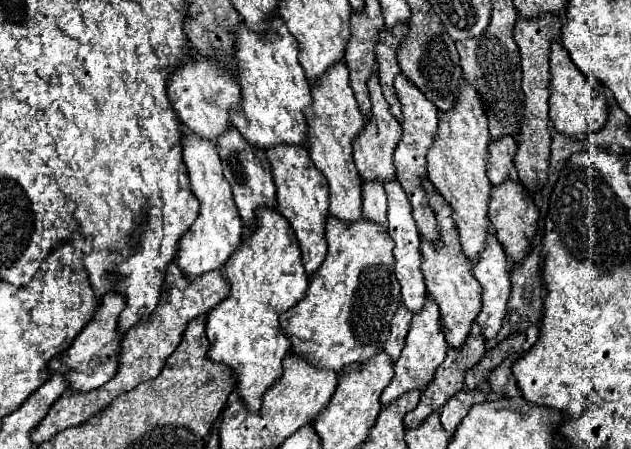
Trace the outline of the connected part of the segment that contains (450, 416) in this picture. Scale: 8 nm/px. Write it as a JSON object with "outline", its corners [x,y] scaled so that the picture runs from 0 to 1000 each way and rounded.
{"outline":[[[762,849],[750,871],[727,871],[721,884],[715,884],[699,911],[699,947],[705,951],[705,960],[718,964],[724,947],[734,938],[734,929],[743,920],[746,902],[772,893],[775,875],[778,875],[775,853]]]}

